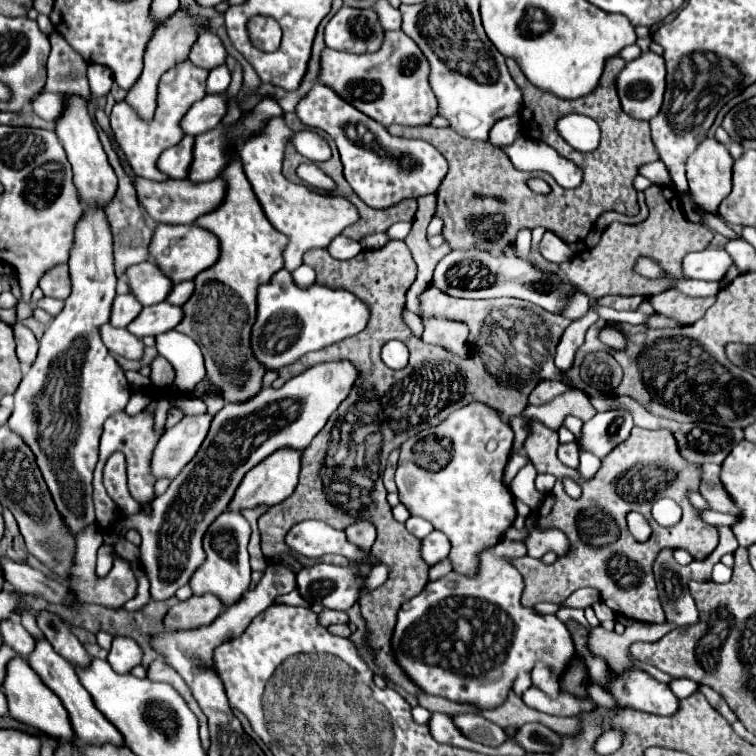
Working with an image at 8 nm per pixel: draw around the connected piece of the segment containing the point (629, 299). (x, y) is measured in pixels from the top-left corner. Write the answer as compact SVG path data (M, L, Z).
M603 296L599 298L603 306L611 306L615 310L637 310L641 304L637 304L635 296Z

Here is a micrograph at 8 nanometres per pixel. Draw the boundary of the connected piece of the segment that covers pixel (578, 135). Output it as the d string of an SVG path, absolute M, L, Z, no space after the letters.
M573 113L560 118L556 129L569 145L583 153L594 151L601 138L597 122L581 114Z

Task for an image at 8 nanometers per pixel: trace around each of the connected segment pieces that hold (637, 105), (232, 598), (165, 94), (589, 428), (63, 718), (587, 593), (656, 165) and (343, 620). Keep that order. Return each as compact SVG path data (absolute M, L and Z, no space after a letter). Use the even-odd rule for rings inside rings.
M643 54L639 60L627 62L623 72L617 76L617 92L623 110L637 118L637 120L651 120L663 104L663 94L665 94L665 64L663 58L657 54Z
M223 512L205 534L203 548L207 552L205 564L191 576L191 590L193 594L215 594L225 608L233 606L241 600L241 596L249 590L251 584L251 568L249 568L249 554L247 554L247 542L251 536L249 522L239 512Z
M185 60L183 64L165 72L165 76L161 78L161 84L159 84L157 112L155 112L155 118L151 122L140 119L135 111L125 104L125 100L119 101L113 106L113 112L109 116L111 128L113 128L117 142L121 144L121 148L123 148L123 152L125 152L125 156L127 156L127 160L129 160L129 164L137 176L151 178L151 180L167 180L165 174L161 174L157 170L155 162L163 150L175 146L185 136L181 132L179 122L185 116L185 112L193 106L193 102L197 102L205 96L207 74L209 74L207 70L189 64L189 60Z
M609 410L595 414L583 426L579 448L603 460L615 446L619 446L631 432L633 420L627 410Z
M17 656L17 660L13 660L13 664L9 664L3 688L5 688L7 702L9 702L9 714L15 720L19 720L21 724L27 724L31 728L37 728L41 734L53 738L55 742L71 742L75 738L75 732L69 724L69 714L65 712L65 706L61 704L61 700L57 700L55 692L51 692L43 684L43 680L29 668L27 660Z
M579 588L579 590L575 590L575 592L567 598L565 606L587 608L587 606L593 606L595 602L599 602L599 600L601 600L601 596L599 596L599 592L597 592L595 588Z
M657 160L657 162L649 162L649 164L641 166L641 174L647 176L653 184L665 184L665 186L671 184L669 170L667 170L665 164L661 164L661 160Z
M323 610L319 612L319 624L321 626L331 626L331 624L347 624L349 623L348 616L345 612L335 610Z

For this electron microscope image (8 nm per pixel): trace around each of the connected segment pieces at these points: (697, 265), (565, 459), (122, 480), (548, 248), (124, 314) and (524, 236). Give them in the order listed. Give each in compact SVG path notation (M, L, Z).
M707 248L683 258L683 274L697 280L723 280L733 266L733 258L723 248Z
M577 443L561 444L557 451L558 458L566 466L576 469L579 465L579 448Z
M115 452L109 456L105 470L103 470L103 484L111 500L117 504L117 508L123 514L135 514L139 512L139 502L131 498L127 490L127 474L125 474L125 456L121 452Z
M545 232L539 250L549 262L567 262L573 258L573 250L565 242L561 242L553 232Z
M125 294L125 296L117 296L115 302L113 302L113 308L111 308L111 324L115 328L125 328L139 312L141 312L141 304L137 304L135 296L131 294Z
M521 230L519 238L515 240L515 256L521 260L527 260L529 258L529 246L531 246L531 232Z

